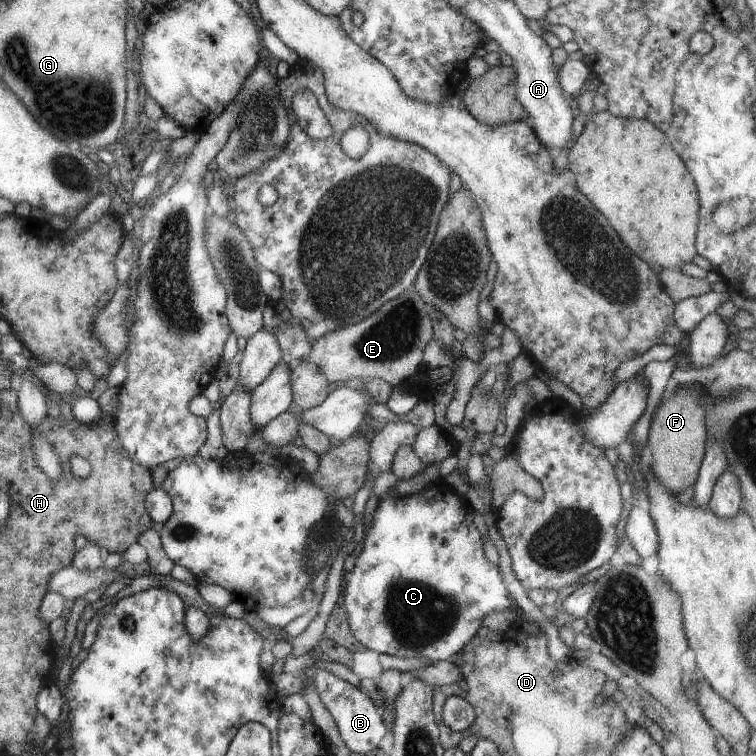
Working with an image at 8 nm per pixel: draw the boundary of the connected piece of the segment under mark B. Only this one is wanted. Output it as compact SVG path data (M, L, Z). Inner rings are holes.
M317 669L312 681L317 688L322 704L332 714L336 726L338 726L340 738L348 750L361 755L374 750L380 744L384 734L388 732L382 722L384 709L377 707L362 688L358 688L324 669Z

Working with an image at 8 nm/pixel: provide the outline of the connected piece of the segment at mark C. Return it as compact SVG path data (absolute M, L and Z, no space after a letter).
M432 483L424 489L411 495L383 494L378 502L371 523L366 527L366 536L364 536L364 547L355 561L355 568L352 569L346 577L344 588L344 604L349 614L348 622L352 634L356 640L372 648L379 653L392 654L392 656L401 656L402 658L425 659L427 662L447 660L452 655L457 655L467 642L472 640L478 628L482 624L482 618L492 612L504 612L504 610L518 609L515 599L511 597L506 589L506 584L498 571L498 566L488 561L484 555L484 539L476 528L473 521L473 514L460 494L452 492L444 493L441 483Z

